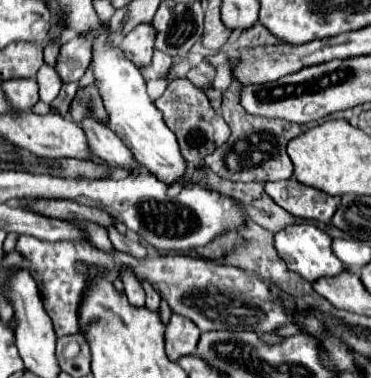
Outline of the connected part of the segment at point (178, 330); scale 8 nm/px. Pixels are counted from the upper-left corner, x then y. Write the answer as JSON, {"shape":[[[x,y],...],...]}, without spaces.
{"shape":[[[172,314],[166,324],[166,334],[164,334],[168,358],[174,362],[180,356],[194,354],[196,344],[198,344],[198,336],[200,336],[200,330],[194,322],[186,320],[184,316]]]}

